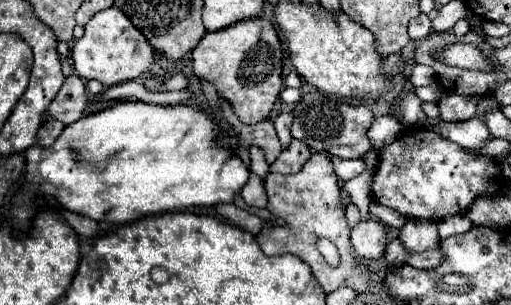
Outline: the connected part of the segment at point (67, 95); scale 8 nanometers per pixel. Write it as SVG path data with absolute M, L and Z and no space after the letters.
M74 73L66 77L62 91L58 91L56 99L50 103L46 111L46 119L58 119L64 125L74 123L84 115L86 109L86 81Z

